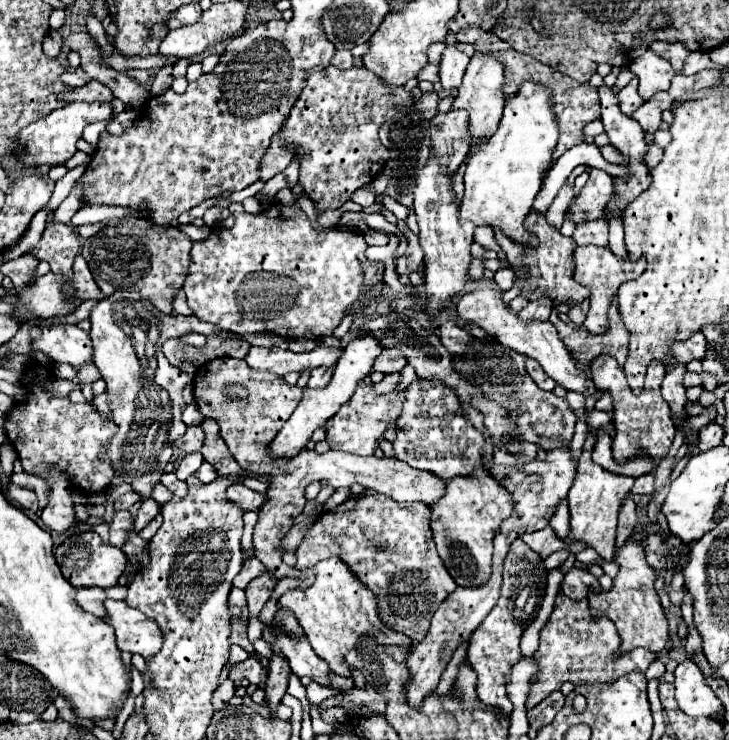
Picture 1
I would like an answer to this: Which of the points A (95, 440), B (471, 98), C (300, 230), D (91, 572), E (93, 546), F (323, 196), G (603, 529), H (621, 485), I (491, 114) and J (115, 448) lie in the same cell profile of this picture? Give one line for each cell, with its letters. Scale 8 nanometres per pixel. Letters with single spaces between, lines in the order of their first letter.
A
B I
C
D E
F
G H
J

